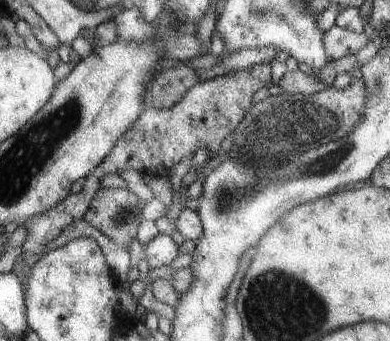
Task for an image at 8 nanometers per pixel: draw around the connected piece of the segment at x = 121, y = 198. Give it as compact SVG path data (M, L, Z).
M99 188L85 210L82 219L100 230L106 237L119 247L129 248L133 236L137 235L137 227L144 220L142 218L143 207L147 203L129 188Z

